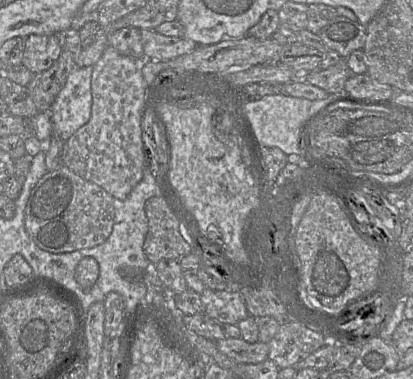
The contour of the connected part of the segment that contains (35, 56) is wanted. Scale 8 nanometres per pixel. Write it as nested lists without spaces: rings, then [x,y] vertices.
[[[57,34],[29,35],[25,38],[22,65],[34,75],[50,69],[63,52]]]

